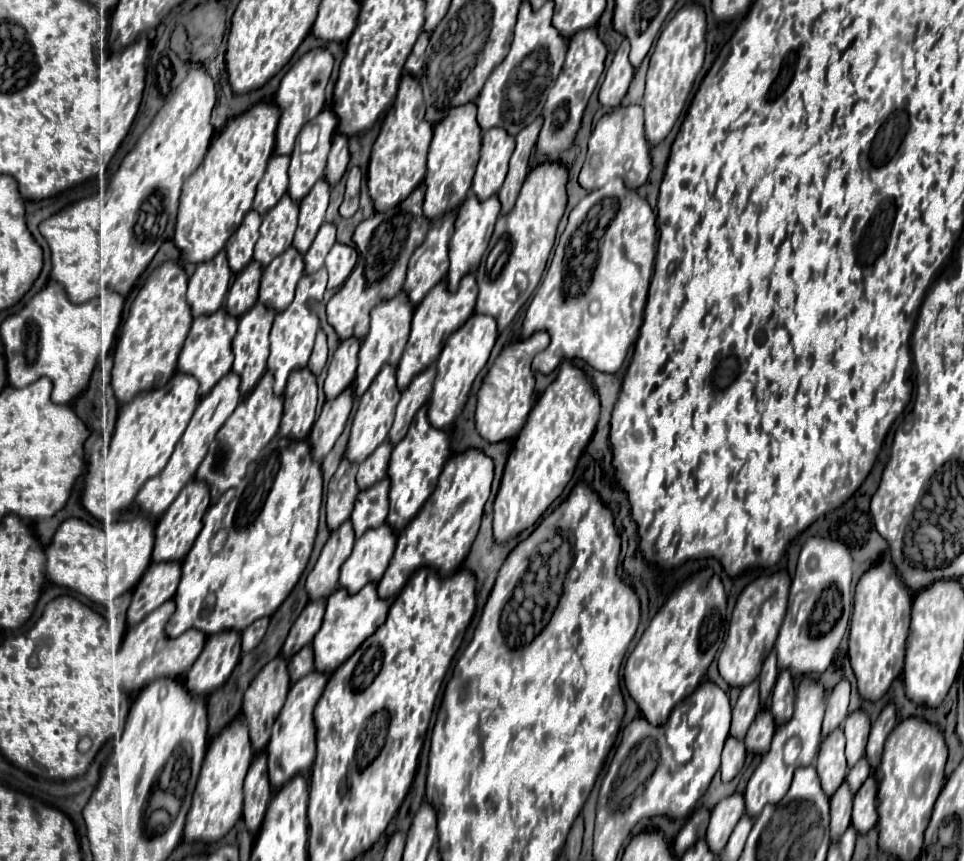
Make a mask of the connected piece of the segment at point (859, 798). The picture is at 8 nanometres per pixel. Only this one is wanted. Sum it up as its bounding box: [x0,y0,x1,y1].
[851,774,877,834]

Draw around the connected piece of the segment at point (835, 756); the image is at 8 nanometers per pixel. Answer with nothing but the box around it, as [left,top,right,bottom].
[817,730,847,796]

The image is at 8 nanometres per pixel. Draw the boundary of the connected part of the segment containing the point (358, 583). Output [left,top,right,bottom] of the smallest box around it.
[339,522,395,594]

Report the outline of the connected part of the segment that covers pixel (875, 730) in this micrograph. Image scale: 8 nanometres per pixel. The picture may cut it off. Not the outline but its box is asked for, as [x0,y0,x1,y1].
[867,702,897,768]

